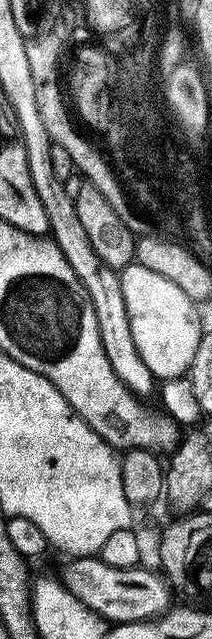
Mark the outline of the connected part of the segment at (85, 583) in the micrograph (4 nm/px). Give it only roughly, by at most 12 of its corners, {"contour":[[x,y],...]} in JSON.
{"contour":[[71,557],[62,585],[108,622],[168,608],[166,583],[144,567]]}

